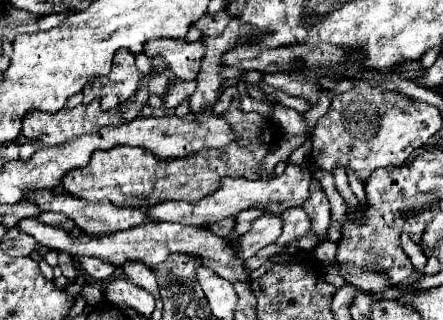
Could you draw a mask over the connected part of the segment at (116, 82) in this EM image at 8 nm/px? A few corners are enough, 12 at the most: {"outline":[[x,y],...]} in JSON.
{"outline":[[115,53],[111,73],[83,89],[111,111],[137,91],[135,55]]}

